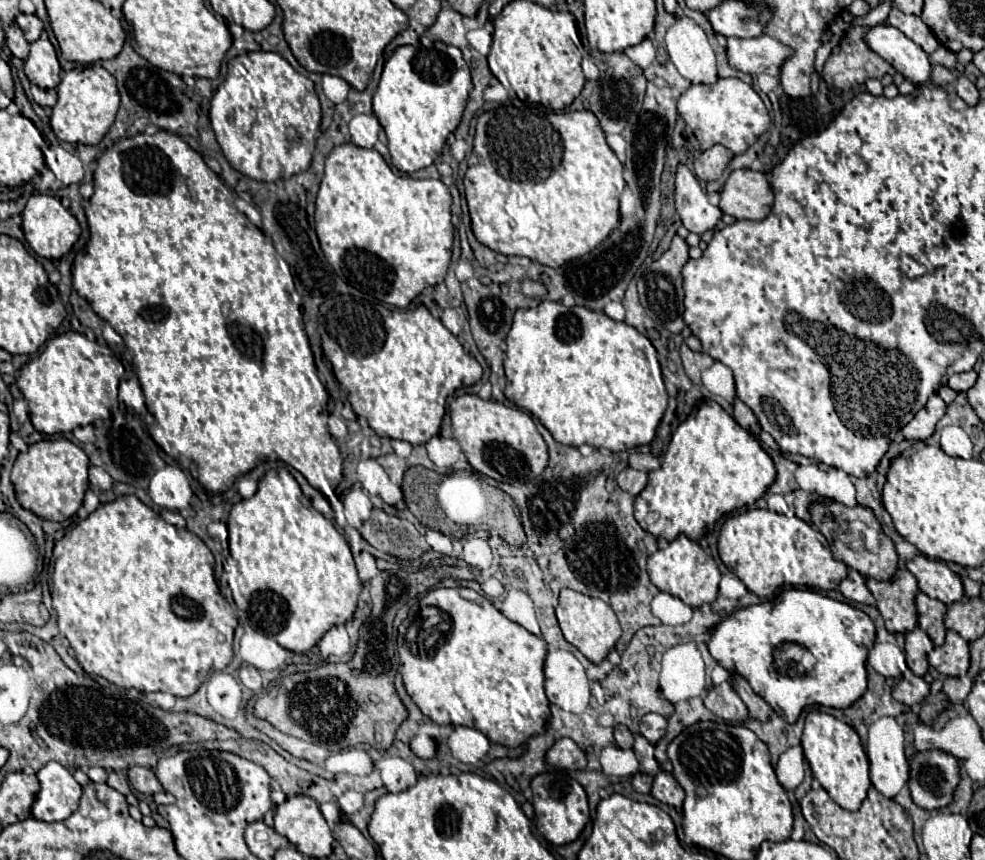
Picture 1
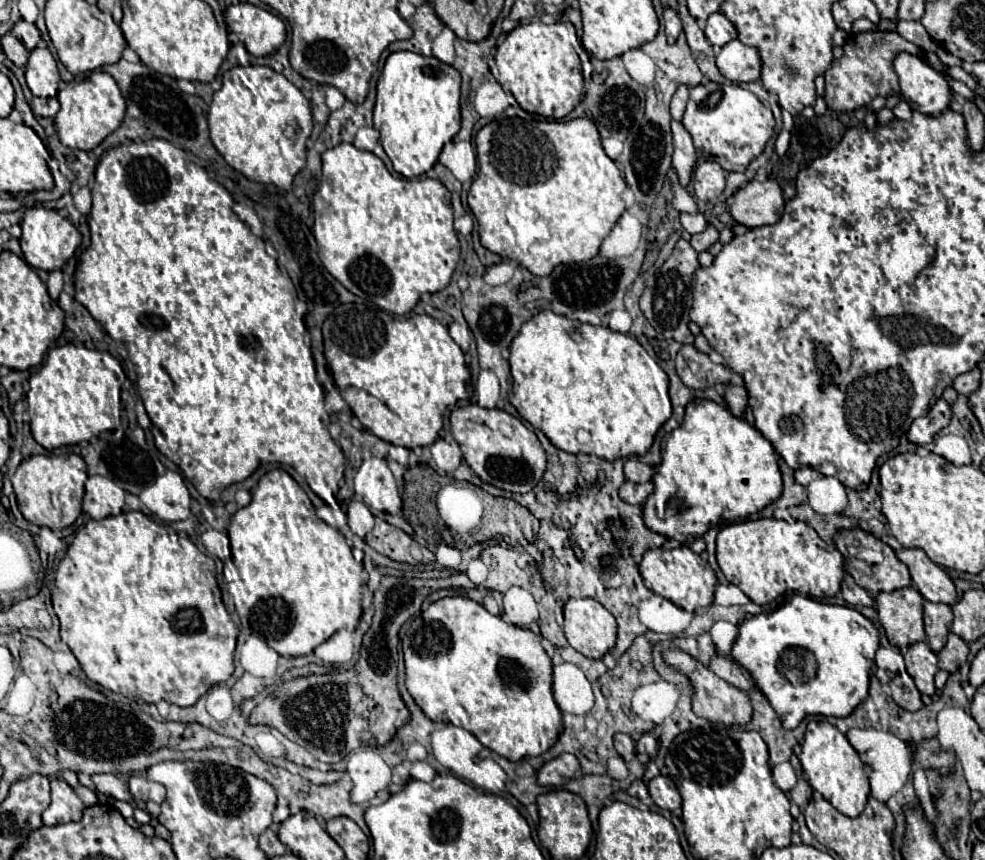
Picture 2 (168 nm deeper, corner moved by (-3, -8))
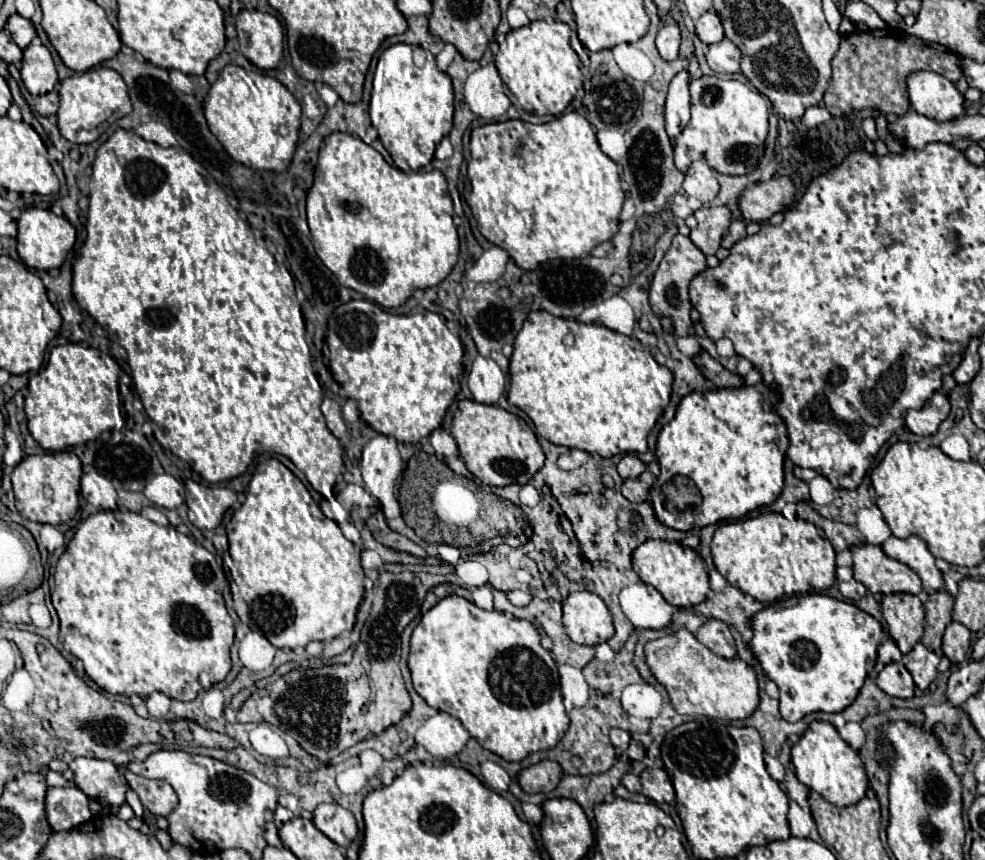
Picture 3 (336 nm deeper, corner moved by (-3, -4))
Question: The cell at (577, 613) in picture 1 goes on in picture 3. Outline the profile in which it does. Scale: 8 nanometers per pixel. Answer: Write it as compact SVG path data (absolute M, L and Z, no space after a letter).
M589 591L571 593L563 601L563 625L569 639L579 645L597 645L615 633L607 605Z

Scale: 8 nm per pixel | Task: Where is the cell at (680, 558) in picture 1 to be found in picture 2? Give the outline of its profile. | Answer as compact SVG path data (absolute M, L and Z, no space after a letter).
M681 545L681 547L671 549L671 551L663 551L663 549L647 551L643 555L639 571L641 571L641 577L647 585L647 589L673 601L677 607L681 607L689 613L695 613L697 609L707 609L713 603L717 575L709 567L709 563L701 555L693 553L687 545Z

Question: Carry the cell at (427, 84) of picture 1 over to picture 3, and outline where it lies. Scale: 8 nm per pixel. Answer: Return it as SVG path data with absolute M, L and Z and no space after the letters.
M391 45L381 53L375 69L369 117L394 165L404 172L417 171L431 163L437 143L453 127L453 85L447 73L437 69L429 51L425 51L425 65L417 67L411 45Z

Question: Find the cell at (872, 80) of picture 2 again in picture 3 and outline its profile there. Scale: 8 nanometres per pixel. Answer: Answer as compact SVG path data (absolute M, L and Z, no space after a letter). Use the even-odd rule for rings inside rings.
M879 29L879 31L855 31L841 37L839 51L831 59L833 81L825 91L825 109L833 117L841 117L849 111L879 109L885 115L903 115L909 111L909 89L907 79L917 71L937 71L951 83L963 77L961 55L939 43L927 43L899 29ZM881 39L881 41L879 41ZM851 63L859 63L857 69Z

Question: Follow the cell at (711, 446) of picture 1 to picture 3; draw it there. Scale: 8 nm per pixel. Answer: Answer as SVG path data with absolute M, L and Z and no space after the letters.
M759 383L759 385L741 385L741 387L727 387L727 389L715 389L715 391L695 391L689 393L681 399L677 411L675 411L675 419L671 423L667 423L659 437L657 437L657 461L661 467L661 475L657 477L657 481L653 483L653 491L651 491L651 503L655 507L655 515L661 519L661 523L665 523L667 527L673 527L677 531L693 531L693 529L701 529L705 525L713 525L725 519L739 519L745 513L761 507L761 505L771 505L783 489L783 479L785 471L783 471L783 461L785 461L785 451L789 447L789 439L787 439L787 427L783 423L783 419L777 415L775 403L777 403L777 389L769 387L767 383Z

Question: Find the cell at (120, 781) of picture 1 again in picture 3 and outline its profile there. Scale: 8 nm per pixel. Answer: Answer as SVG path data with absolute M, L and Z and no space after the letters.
M77 757L69 769L73 771L75 785L95 799L101 805L121 807L125 805L125 793L129 785L125 777L117 771L115 763L105 759L91 759L91 757Z

